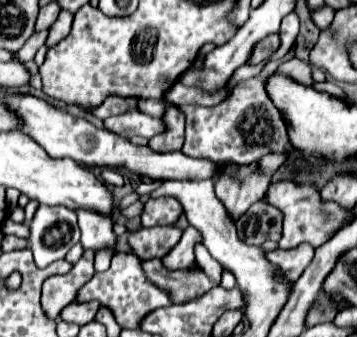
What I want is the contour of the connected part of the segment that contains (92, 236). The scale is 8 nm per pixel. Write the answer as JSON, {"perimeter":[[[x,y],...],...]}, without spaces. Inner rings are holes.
{"perimeter":[[[77,210],[77,216],[79,216],[79,228],[81,228],[81,244],[85,250],[115,252],[117,234],[113,232],[113,224],[109,218],[87,210]]]}

